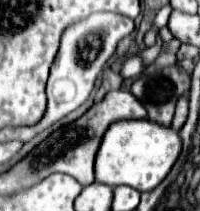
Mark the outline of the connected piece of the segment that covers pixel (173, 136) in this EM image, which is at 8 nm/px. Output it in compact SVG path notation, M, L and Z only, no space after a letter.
M146 118L142 120L118 120L106 130L96 154L96 182L106 186L130 186L138 192L154 190L174 166L182 148L182 140L176 130L164 128Z

